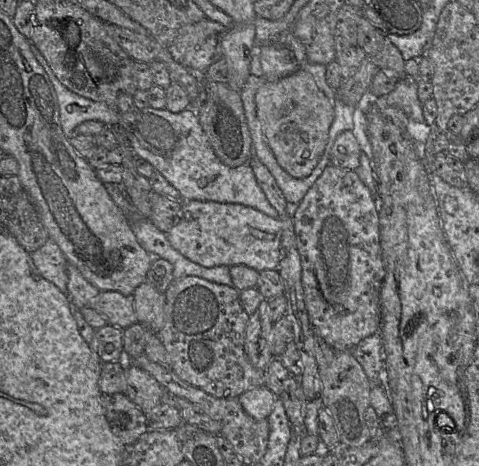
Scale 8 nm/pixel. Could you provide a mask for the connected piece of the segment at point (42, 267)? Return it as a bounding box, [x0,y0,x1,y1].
[29,238,68,293]

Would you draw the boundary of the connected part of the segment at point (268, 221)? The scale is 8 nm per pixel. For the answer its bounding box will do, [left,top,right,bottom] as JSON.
[166,201,283,272]

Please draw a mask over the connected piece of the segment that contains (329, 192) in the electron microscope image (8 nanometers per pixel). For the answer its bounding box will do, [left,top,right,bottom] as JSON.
[293,164,385,351]

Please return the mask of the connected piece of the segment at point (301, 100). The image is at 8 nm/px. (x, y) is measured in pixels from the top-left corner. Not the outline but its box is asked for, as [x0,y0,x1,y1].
[255,68,334,177]

